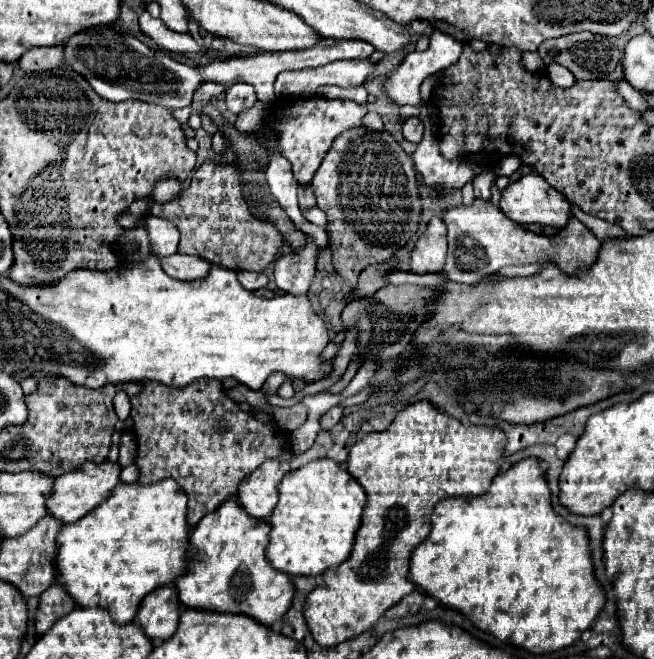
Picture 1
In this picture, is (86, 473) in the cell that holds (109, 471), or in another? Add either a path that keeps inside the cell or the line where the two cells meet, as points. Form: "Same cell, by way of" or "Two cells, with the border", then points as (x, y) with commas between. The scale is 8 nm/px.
Same cell, by way of (108, 473), (100, 475)

